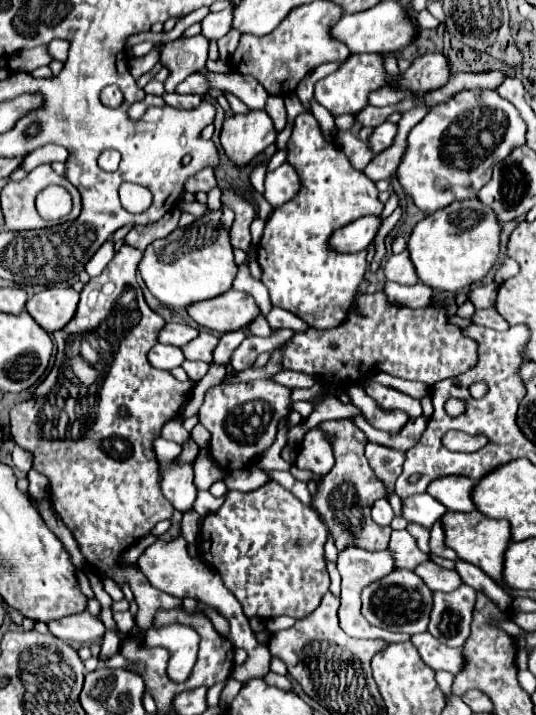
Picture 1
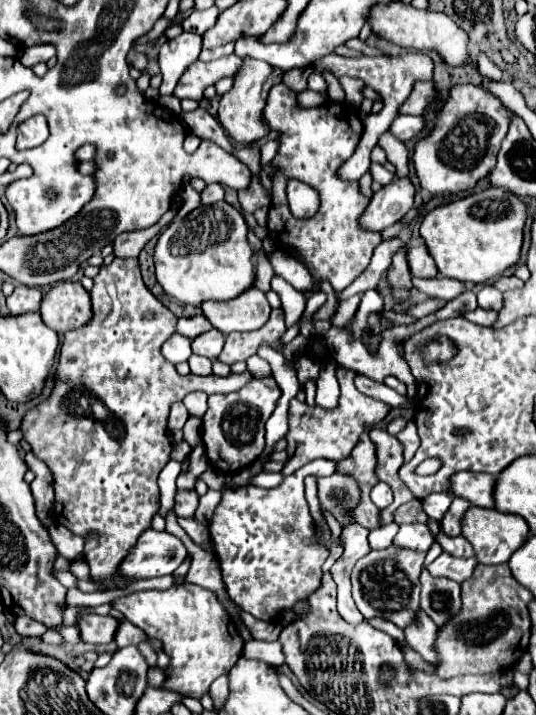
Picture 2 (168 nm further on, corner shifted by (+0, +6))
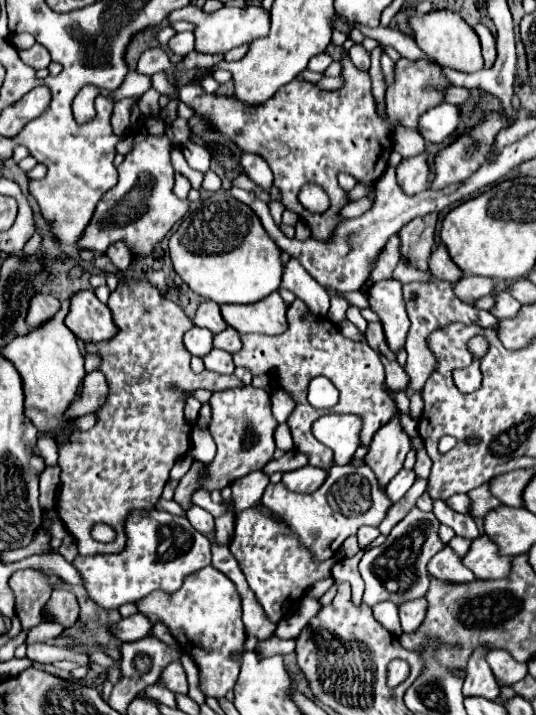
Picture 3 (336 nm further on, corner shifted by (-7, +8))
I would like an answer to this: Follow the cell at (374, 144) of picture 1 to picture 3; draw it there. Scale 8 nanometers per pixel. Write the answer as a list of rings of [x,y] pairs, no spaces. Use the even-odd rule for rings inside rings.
[[[440,104],[424,112],[418,120],[418,132],[428,142],[444,142],[458,126],[458,106]]]

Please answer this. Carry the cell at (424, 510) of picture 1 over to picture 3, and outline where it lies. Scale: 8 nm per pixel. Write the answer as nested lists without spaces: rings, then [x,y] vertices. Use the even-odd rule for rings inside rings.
[[[454,494],[454,496],[450,496],[450,500],[446,500],[446,504],[448,504],[452,510],[456,510],[456,512],[468,512],[470,500],[468,500],[466,494]]]

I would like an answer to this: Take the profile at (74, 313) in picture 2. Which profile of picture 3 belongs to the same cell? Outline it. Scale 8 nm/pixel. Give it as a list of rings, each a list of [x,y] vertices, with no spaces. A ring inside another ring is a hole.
[[[80,290],[70,298],[70,310],[64,324],[80,338],[90,342],[108,340],[116,334],[112,314],[104,302],[100,302],[94,290]]]

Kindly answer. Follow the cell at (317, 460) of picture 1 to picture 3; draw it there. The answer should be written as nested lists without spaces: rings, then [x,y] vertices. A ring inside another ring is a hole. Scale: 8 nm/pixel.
[[[294,300],[292,306],[288,306],[288,330],[280,336],[258,336],[258,334],[242,334],[242,350],[232,354],[234,364],[248,368],[252,374],[268,372],[278,374],[278,384],[292,394],[296,400],[296,408],[292,416],[288,418],[288,426],[292,430],[294,446],[298,452],[308,456],[310,466],[318,468],[330,468],[332,466],[332,450],[324,444],[320,444],[312,436],[312,424],[318,420],[318,416],[324,414],[356,414],[362,418],[362,430],[360,440],[362,444],[368,444],[376,430],[380,430],[384,424],[388,424],[394,414],[398,412],[396,402],[382,390],[384,384],[384,368],[378,358],[378,352],[374,352],[366,342],[352,342],[344,338],[336,324],[332,324],[326,318],[312,316],[302,300]],[[306,314],[306,320],[300,316]],[[316,376],[326,376],[336,390],[340,392],[340,400],[334,408],[318,410],[308,404],[308,384]]]

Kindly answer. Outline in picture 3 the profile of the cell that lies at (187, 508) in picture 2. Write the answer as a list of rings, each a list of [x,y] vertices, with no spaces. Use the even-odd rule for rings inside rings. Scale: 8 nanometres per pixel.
[[[192,504],[188,510],[186,510],[186,518],[190,520],[190,524],[202,532],[202,534],[208,534],[214,530],[214,516],[210,512],[206,512],[204,508]]]

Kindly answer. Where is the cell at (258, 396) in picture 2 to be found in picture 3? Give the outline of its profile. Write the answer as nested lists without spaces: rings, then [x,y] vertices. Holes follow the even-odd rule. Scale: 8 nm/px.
[[[240,386],[240,388],[232,388],[232,390],[220,390],[214,392],[210,398],[210,408],[212,408],[212,422],[210,422],[210,434],[218,446],[216,458],[208,464],[208,478],[202,480],[202,472],[204,472],[204,464],[194,460],[190,472],[180,480],[174,500],[186,510],[192,500],[192,492],[196,488],[206,488],[206,490],[222,490],[224,486],[232,484],[234,480],[246,476],[252,470],[262,468],[264,464],[268,464],[268,460],[272,460],[272,454],[276,450],[274,444],[274,432],[276,432],[276,418],[272,414],[272,402],[270,402],[270,394],[262,388],[254,388],[254,386]]]

